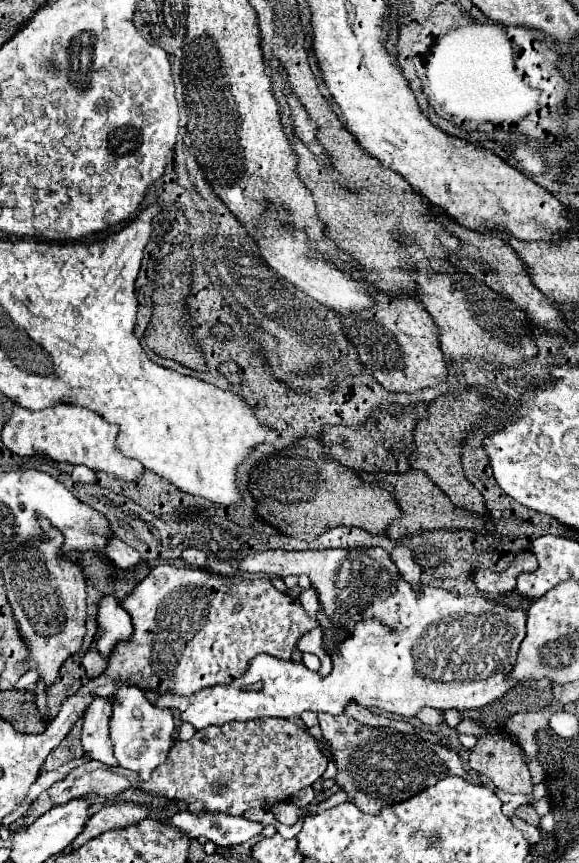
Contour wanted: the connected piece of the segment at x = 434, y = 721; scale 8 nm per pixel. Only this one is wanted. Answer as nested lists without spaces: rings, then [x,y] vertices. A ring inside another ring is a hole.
[[[423,708],[417,716],[423,724],[427,726],[437,726],[443,722],[443,710],[435,710],[435,708]]]

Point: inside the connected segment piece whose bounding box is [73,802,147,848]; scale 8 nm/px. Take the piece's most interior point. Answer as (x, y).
(117, 815)

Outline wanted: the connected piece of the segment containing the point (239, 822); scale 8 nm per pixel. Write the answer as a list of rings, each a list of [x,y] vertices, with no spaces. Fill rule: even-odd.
[[[177,812],[167,822],[173,824],[175,828],[179,828],[181,834],[185,834],[189,838],[199,838],[199,836],[205,834],[205,838],[215,842],[217,846],[243,844],[243,842],[247,842],[253,836],[259,836],[263,832],[263,824],[261,822],[251,822],[251,820],[245,820],[243,816],[229,816],[229,814],[209,814],[209,812],[205,812],[203,816],[193,816],[191,812]]]

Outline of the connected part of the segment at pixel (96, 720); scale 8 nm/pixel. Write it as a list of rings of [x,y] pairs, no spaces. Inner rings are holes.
[[[95,698],[93,704],[83,714],[83,750],[93,760],[99,760],[107,766],[117,766],[113,756],[113,744],[109,738],[109,718],[111,704],[105,698]]]

